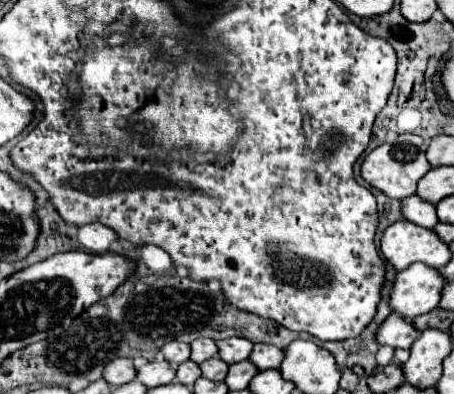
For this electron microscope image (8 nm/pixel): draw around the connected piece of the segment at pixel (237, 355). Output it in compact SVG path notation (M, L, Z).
M229 337L223 341L215 341L217 349L219 349L219 359L223 359L227 365L237 363L237 361L245 361L253 349L253 343L245 341L243 337Z

